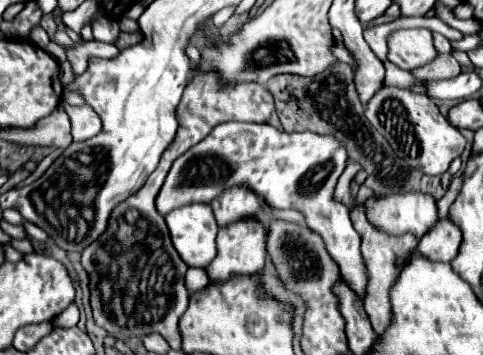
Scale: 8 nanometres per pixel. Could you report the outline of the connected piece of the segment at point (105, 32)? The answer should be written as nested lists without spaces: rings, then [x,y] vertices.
[[[103,16],[99,20],[93,22],[93,38],[99,40],[99,42],[115,42],[117,36],[119,36],[119,24],[117,20],[109,18],[109,16]]]

